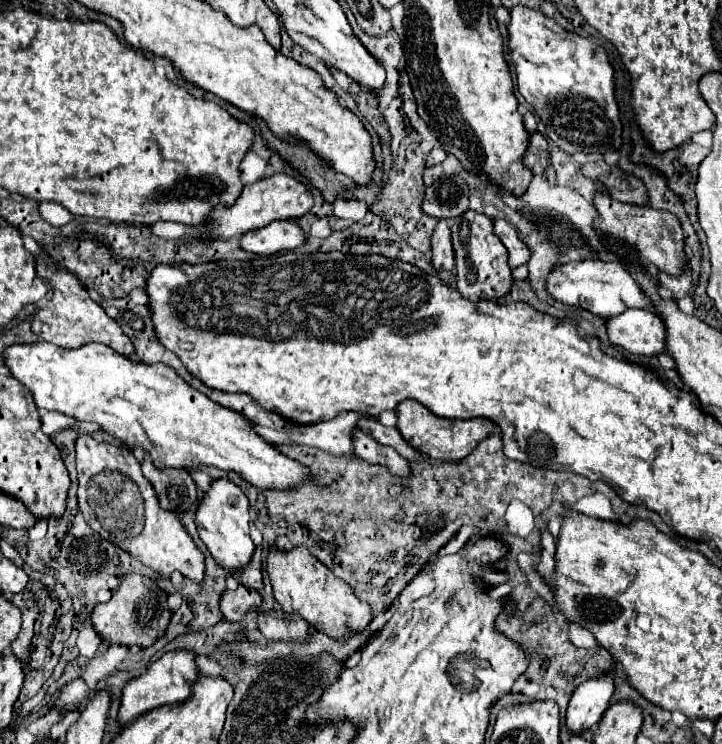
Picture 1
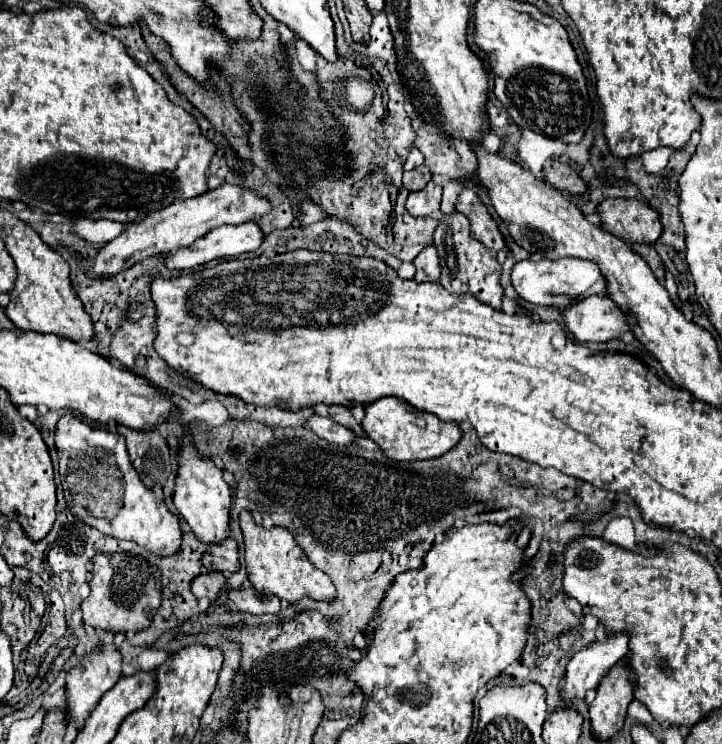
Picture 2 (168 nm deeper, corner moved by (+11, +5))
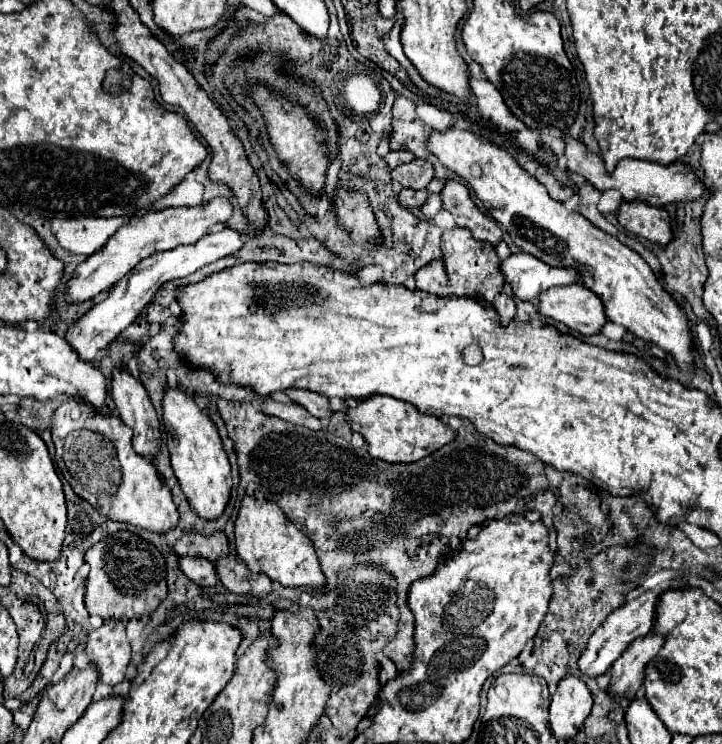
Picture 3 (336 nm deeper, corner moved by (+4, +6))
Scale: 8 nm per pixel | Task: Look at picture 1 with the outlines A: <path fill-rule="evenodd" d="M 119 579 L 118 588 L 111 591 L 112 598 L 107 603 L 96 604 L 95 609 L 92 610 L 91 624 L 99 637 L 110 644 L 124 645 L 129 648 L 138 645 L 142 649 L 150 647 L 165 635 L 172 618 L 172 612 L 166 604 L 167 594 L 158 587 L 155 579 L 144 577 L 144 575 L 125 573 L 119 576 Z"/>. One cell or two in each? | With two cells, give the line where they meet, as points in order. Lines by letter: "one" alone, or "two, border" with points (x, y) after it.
A: one

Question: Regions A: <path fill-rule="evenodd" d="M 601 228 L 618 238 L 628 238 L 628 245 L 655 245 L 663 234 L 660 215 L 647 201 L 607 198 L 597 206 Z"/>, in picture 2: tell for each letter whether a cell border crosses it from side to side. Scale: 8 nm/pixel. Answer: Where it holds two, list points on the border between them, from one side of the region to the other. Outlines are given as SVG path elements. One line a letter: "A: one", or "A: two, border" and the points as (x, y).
A: one

